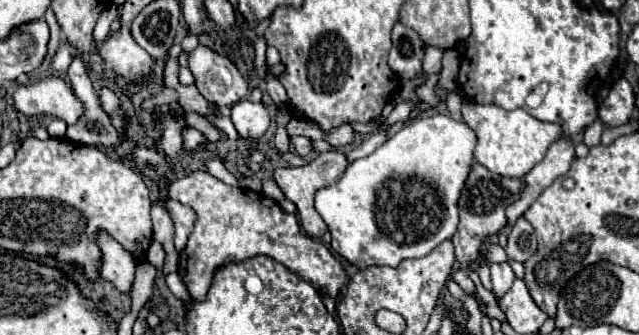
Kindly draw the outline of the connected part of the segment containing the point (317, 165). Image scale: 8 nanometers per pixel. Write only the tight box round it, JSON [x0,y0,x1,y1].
[275,150,349,238]

